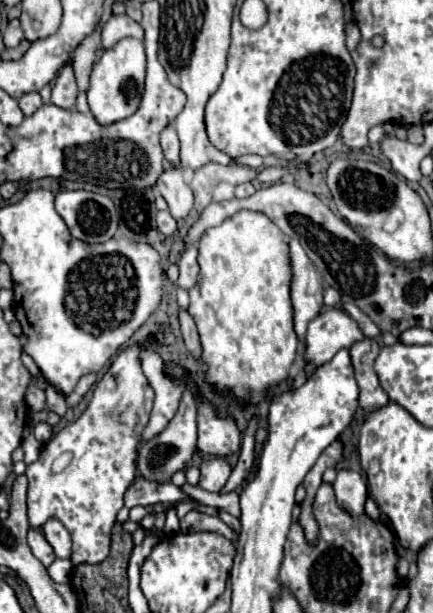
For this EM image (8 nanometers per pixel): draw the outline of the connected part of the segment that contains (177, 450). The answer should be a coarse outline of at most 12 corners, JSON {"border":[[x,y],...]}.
{"border":[[182,393],[174,419],[140,447],[138,471],[166,483],[196,451],[196,401]]}

